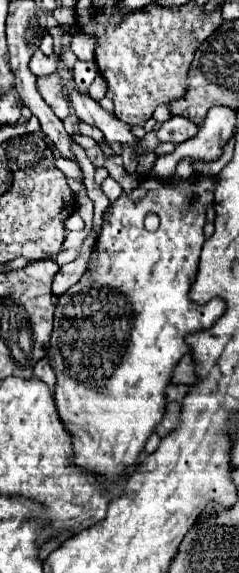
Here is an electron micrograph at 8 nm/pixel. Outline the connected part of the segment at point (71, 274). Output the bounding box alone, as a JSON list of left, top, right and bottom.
[53,232,95,296]

